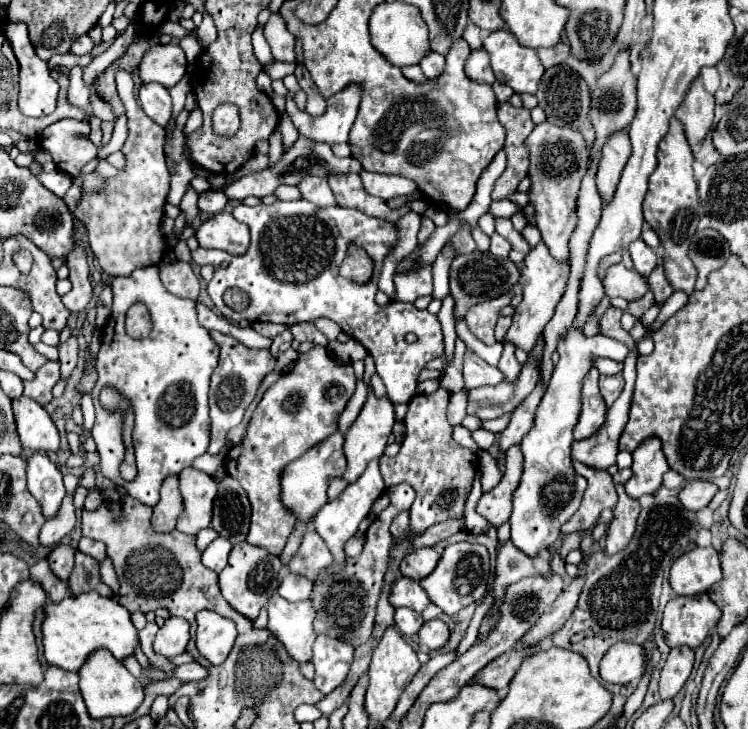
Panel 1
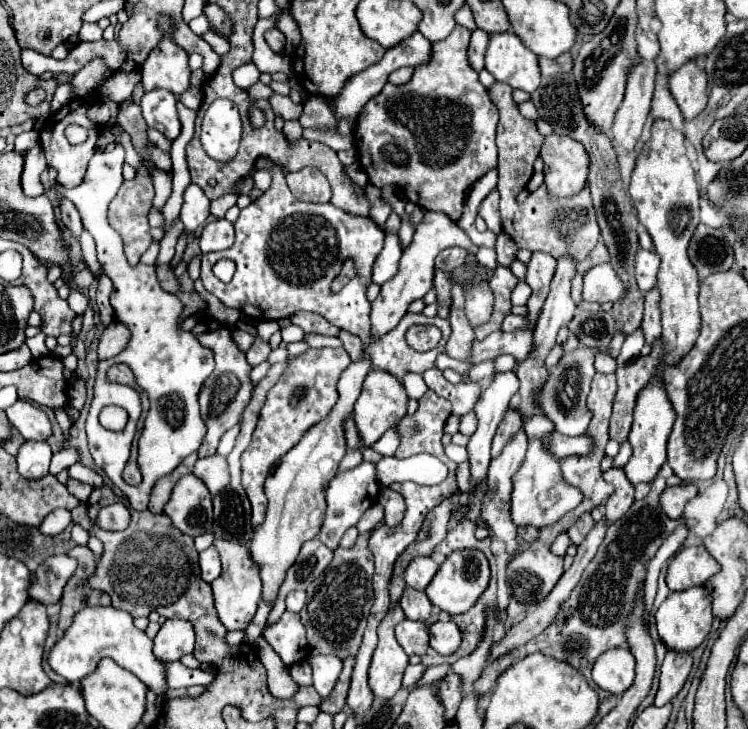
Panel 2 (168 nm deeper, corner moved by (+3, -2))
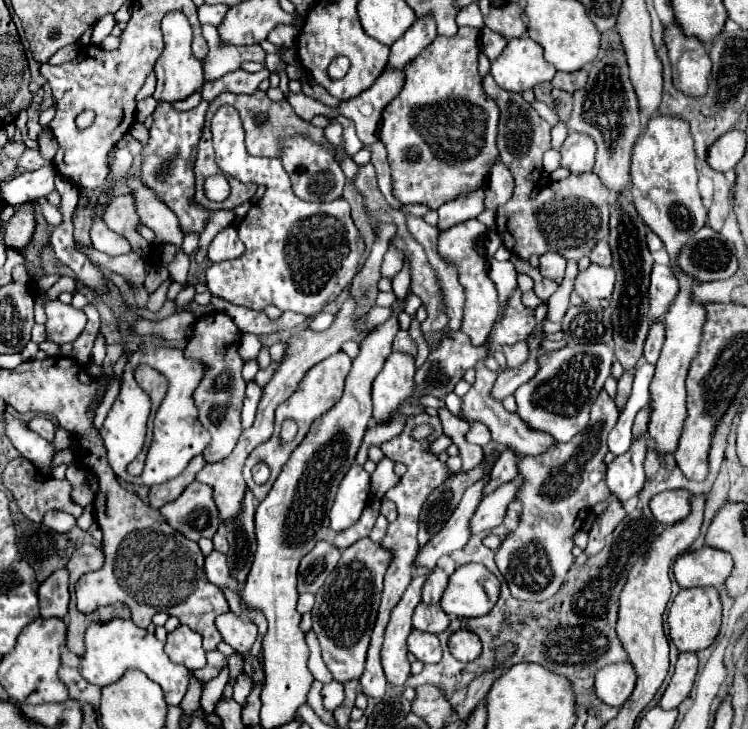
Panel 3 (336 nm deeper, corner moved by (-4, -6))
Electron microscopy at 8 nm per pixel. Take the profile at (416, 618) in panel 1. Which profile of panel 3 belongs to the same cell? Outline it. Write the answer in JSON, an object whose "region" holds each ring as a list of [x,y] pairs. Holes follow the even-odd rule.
{"region":[[[416,629],[408,637],[408,649],[422,663],[438,663],[442,659],[442,647],[438,637],[416,631]]]}

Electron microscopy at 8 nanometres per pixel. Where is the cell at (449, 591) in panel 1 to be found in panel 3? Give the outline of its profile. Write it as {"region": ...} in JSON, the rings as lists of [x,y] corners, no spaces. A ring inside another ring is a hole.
{"region":[[[462,565],[450,577],[442,595],[442,609],[450,617],[482,617],[492,611],[500,595],[500,581],[484,565]]]}

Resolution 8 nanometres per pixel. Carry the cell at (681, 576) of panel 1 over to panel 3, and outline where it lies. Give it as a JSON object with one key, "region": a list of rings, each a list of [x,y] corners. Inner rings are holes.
{"region":[[[706,545],[706,547],[700,547],[698,551],[688,551],[688,553],[680,555],[674,561],[672,571],[674,571],[678,585],[684,587],[684,589],[688,589],[688,587],[708,587],[708,585],[720,587],[732,571],[732,557],[722,549],[712,549],[712,547]]]}

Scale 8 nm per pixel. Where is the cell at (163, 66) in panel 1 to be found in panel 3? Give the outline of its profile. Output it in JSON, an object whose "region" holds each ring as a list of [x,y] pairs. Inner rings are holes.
{"region":[[[172,11],[162,19],[162,33],[164,33],[166,49],[164,49],[164,53],[160,55],[160,59],[154,67],[156,77],[158,77],[154,99],[174,103],[174,101],[182,101],[182,99],[190,97],[192,93],[196,93],[202,87],[202,83],[204,83],[202,63],[194,57],[194,53],[190,49],[192,29],[190,29],[190,23],[188,23],[188,19],[182,11]]]}

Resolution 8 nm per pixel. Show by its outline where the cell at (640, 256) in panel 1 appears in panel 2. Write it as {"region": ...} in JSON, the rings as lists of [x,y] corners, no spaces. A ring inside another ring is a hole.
{"region":[[[639,249],[635,255],[635,275],[637,275],[637,285],[643,293],[657,285],[657,279],[655,279],[657,269],[659,269],[657,253]]]}

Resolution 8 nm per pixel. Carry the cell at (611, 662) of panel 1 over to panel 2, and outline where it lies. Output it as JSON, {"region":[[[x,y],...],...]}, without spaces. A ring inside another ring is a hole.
{"region":[[[613,647],[605,651],[593,665],[593,681],[613,693],[621,695],[635,679],[635,659],[629,647]]]}

